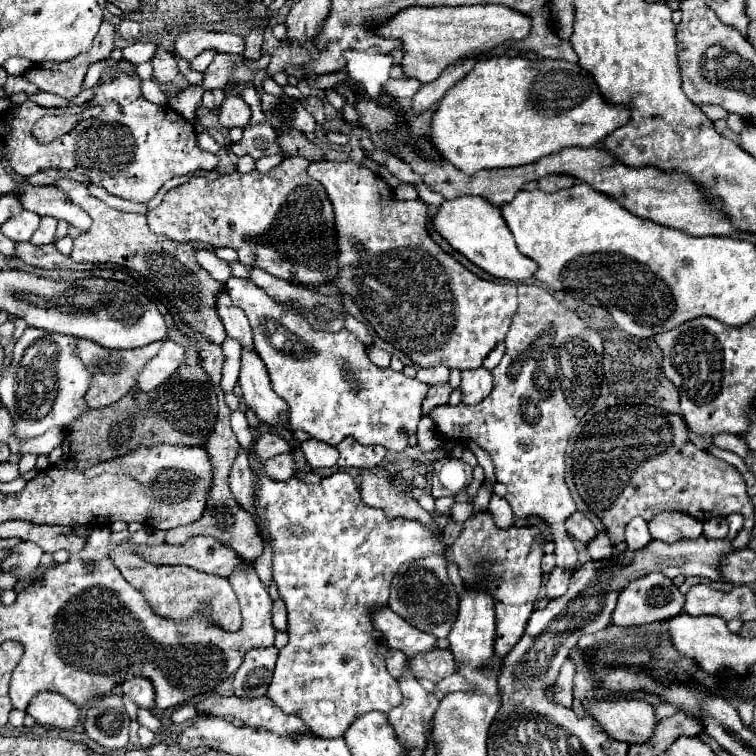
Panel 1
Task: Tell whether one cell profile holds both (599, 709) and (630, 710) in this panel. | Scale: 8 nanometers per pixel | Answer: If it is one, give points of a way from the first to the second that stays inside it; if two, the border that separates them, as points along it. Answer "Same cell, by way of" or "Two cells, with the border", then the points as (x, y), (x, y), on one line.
Same cell, by way of (614, 711)

